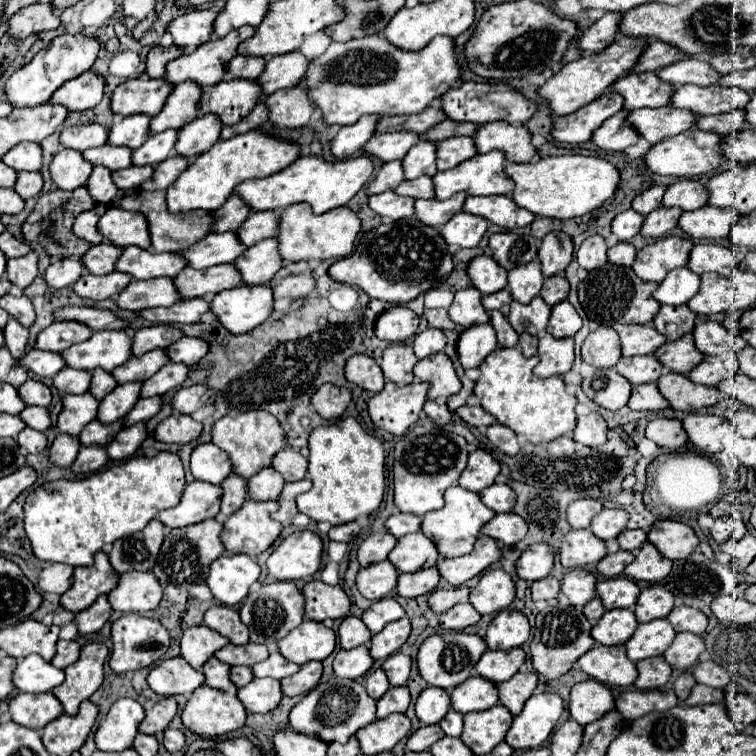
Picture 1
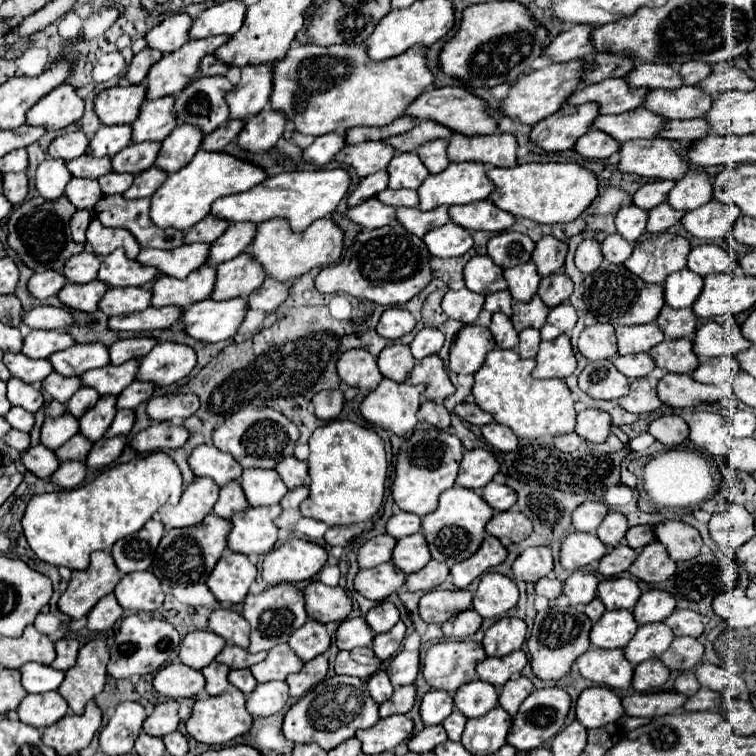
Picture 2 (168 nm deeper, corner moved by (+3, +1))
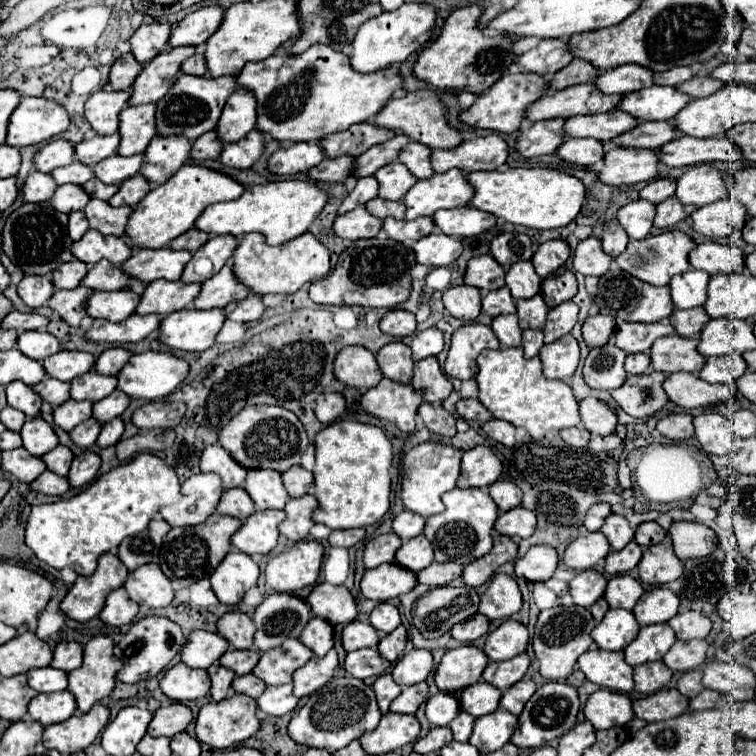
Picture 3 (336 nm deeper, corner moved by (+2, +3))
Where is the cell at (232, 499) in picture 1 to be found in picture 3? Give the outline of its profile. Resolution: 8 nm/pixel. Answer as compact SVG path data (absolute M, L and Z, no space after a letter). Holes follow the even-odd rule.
M241 487L225 489L221 495L221 501L217 505L217 513L237 517L239 521L245 521L245 517L249 517L253 511L255 511L255 505L253 505L251 497L247 495L247 491Z

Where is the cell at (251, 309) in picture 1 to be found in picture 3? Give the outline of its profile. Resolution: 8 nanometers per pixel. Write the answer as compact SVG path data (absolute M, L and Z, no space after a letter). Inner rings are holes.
M183 309L161 321L159 341L185 351L205 351L215 345L215 337L225 323L223 309Z

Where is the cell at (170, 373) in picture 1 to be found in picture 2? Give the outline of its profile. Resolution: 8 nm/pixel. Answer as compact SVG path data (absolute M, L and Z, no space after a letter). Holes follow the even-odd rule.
M130 383L118 397L116 397L116 409L136 409L142 401L146 401L152 395L154 387L152 383Z

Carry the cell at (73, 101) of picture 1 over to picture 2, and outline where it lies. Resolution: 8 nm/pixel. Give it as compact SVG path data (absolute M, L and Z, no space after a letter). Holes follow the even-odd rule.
M68 83L52 89L44 95L28 113L26 125L42 127L46 131L58 131L76 123L84 113L84 101L76 95L76 89Z

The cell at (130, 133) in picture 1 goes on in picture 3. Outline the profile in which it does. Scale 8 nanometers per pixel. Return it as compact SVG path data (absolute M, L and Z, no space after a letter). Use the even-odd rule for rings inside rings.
M113 133L113 135L95 135L87 141L81 141L77 145L77 159L85 165L95 165L97 161L103 161L105 157L111 157L117 153L119 149L119 141L121 141L121 135L119 133Z

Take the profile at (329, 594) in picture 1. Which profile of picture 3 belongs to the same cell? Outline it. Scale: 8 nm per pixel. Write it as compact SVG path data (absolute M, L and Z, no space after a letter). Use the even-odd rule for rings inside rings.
M319 583L311 589L307 603L311 605L313 615L337 625L351 623L357 617L357 605L353 595L345 585Z

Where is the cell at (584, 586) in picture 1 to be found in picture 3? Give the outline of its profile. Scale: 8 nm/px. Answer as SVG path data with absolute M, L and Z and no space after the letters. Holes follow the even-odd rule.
M589 569L573 577L573 581L569 583L569 593L573 595L577 605L591 607L599 597L603 597L605 585L607 585L607 579L601 573Z

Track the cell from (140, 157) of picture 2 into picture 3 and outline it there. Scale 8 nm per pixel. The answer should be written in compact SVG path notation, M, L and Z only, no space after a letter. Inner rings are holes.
M143 153L133 155L133 157L113 155L113 157L107 157L105 161L99 161L97 165L93 165L93 171L95 171L95 177L101 179L103 183L119 185L125 179L129 179L129 177L139 173L143 159L145 159Z

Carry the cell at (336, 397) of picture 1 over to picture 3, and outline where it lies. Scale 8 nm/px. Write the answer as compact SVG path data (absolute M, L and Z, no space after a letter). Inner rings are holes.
M321 393L315 401L315 415L323 425L337 421L345 413L345 397L341 393Z

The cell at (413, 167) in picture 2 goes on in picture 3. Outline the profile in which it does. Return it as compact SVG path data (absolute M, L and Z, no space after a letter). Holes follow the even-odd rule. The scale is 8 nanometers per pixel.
M399 161L381 167L375 177L379 181L379 197L391 201L403 199L405 193L417 183L417 179L413 179L413 173L409 173L409 169L405 169L405 165Z

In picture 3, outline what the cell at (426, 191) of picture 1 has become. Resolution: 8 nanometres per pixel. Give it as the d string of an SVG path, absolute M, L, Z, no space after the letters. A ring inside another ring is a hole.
M375 197L367 203L369 213L373 213L379 219L385 217L395 217L395 219L403 219L405 217L405 203L403 201L381 201L381 197Z

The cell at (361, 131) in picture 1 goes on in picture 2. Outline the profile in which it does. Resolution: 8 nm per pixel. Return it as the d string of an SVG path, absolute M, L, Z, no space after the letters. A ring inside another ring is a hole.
M328 133L322 137L316 137L310 147L302 151L302 159L306 163L314 163L318 167L330 163L334 155L344 147L344 137L338 133Z

